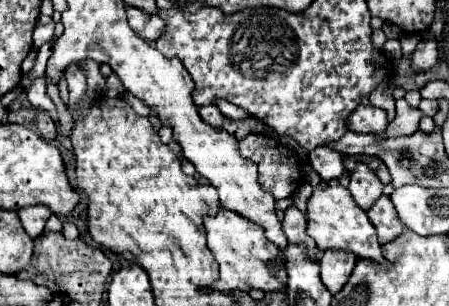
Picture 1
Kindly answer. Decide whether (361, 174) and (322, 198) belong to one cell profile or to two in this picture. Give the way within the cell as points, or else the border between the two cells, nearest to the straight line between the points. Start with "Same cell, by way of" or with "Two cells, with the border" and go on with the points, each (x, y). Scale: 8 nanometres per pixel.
Two cells, with the border (348, 188), (351, 197), (353, 197), (353, 199), (355, 200), (355, 203), (363, 211), (366, 212)

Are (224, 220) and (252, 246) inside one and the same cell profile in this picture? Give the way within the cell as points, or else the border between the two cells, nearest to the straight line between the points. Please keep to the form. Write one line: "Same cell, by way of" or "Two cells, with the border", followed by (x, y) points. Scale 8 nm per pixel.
Same cell, by way of (233, 233)

